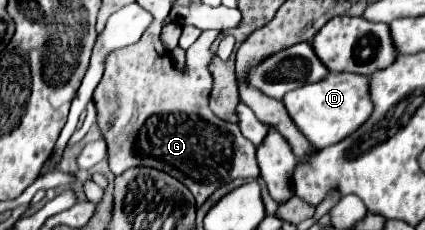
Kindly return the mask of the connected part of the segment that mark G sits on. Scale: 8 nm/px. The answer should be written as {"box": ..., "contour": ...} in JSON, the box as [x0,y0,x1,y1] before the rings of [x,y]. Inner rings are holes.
{"box":[93,30,259,206],"contour":[[[157,30],[143,32],[143,36],[137,44],[113,50],[105,58],[105,72],[93,92],[93,102],[97,106],[99,132],[107,142],[109,168],[115,176],[119,176],[127,168],[135,168],[135,166],[157,168],[157,170],[177,178],[181,184],[185,184],[191,190],[191,194],[195,196],[197,206],[201,206],[221,184],[225,184],[233,178],[253,180],[259,176],[259,166],[255,160],[255,146],[251,142],[247,142],[247,138],[243,138],[237,124],[225,122],[209,110],[209,92],[211,92],[211,84],[213,84],[211,74],[209,74],[209,64],[215,56],[228,60],[236,42],[233,36],[226,35],[218,49],[213,52],[211,45],[215,42],[217,34],[219,34],[219,30],[207,30],[199,36],[199,40],[187,50],[183,70],[177,70],[175,64],[171,62],[169,52],[163,48]]]}

